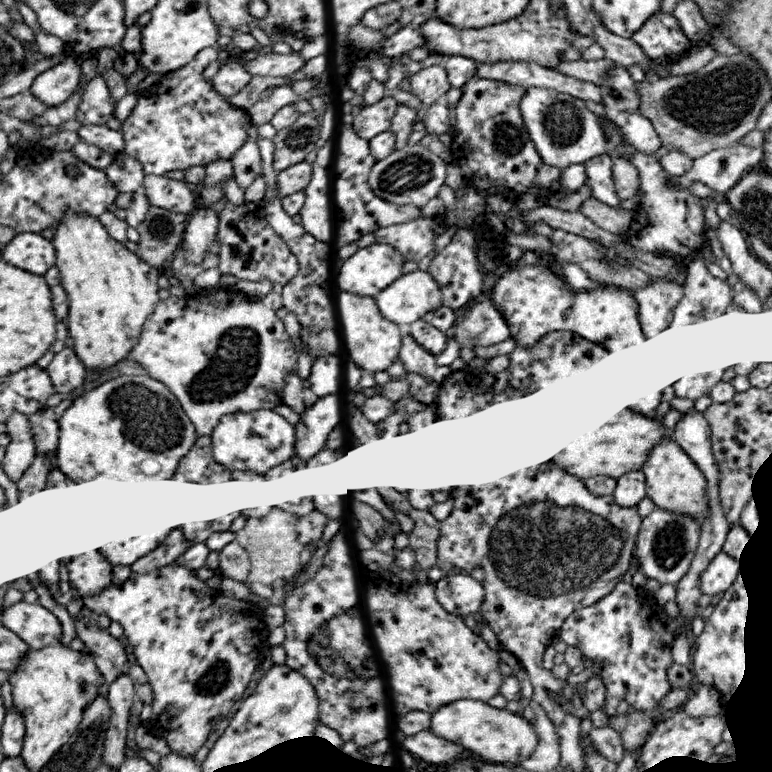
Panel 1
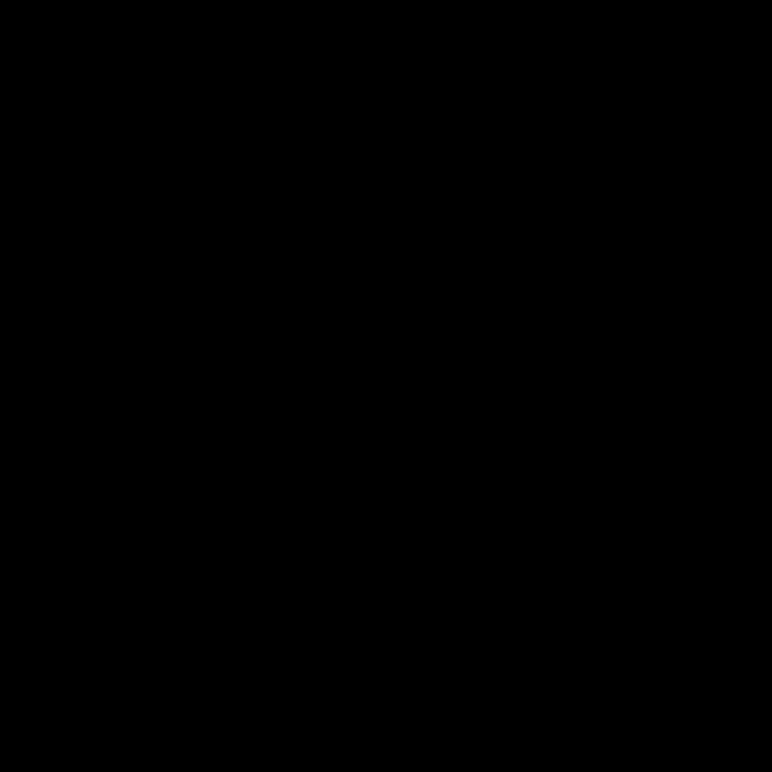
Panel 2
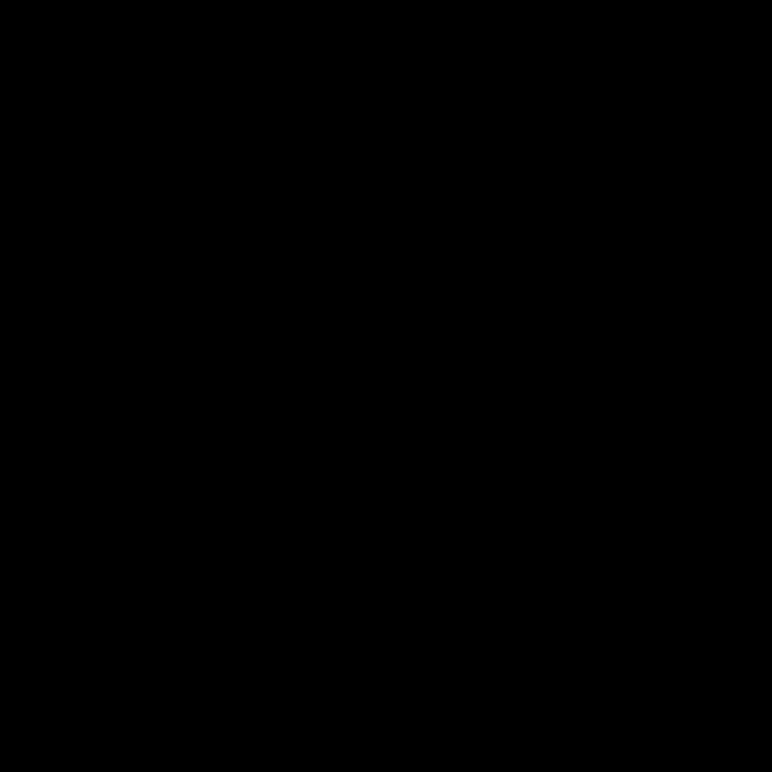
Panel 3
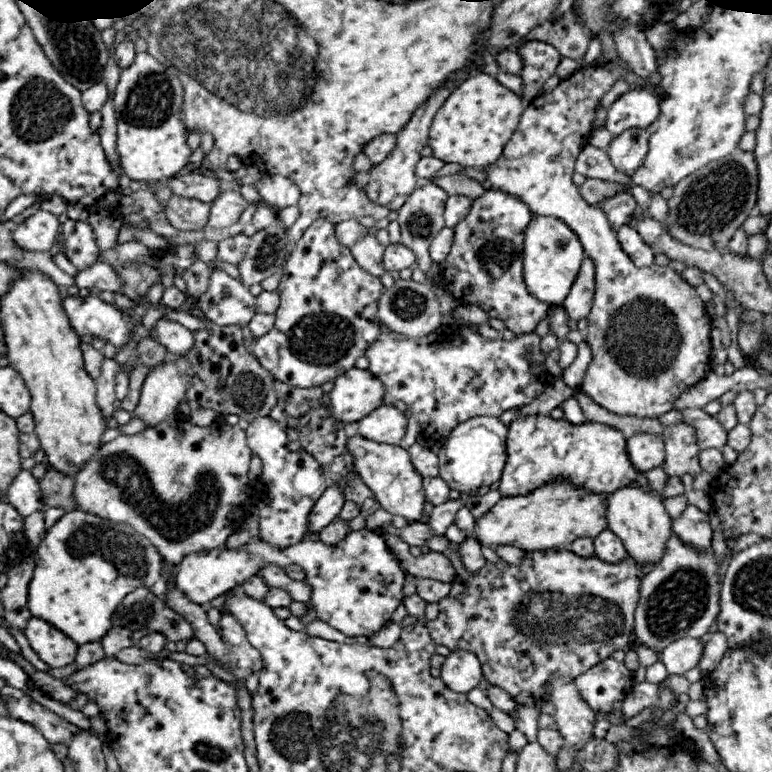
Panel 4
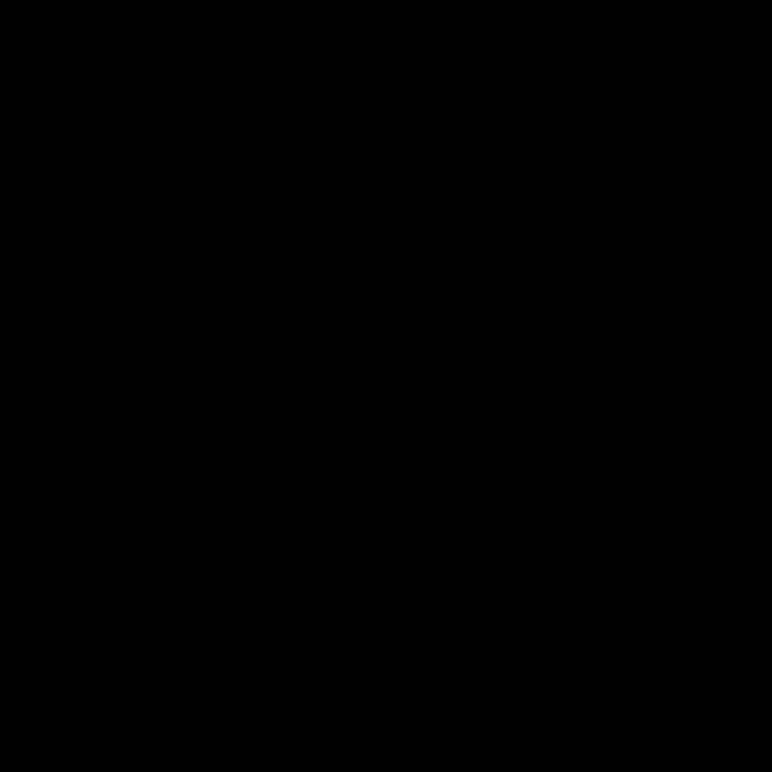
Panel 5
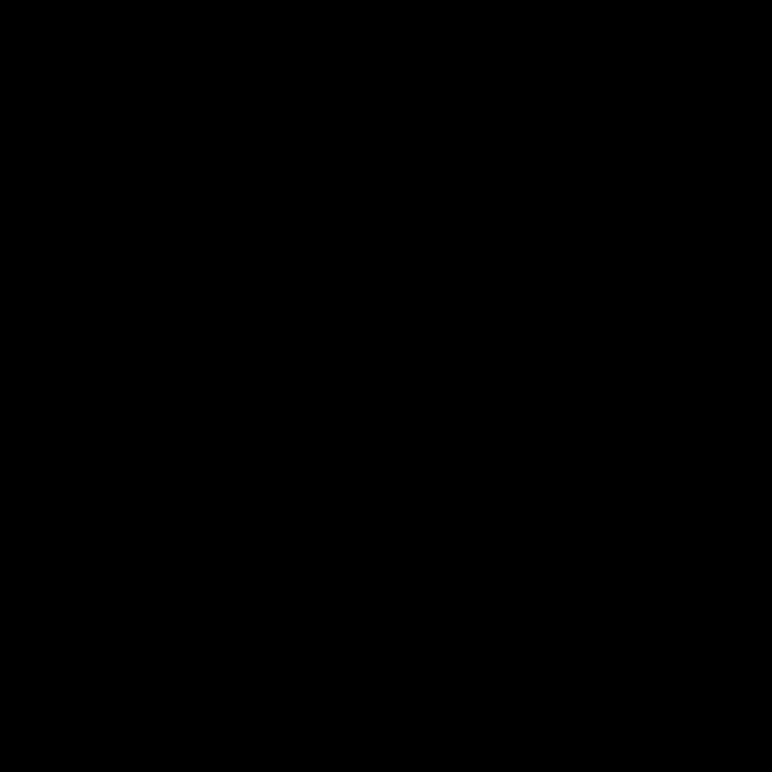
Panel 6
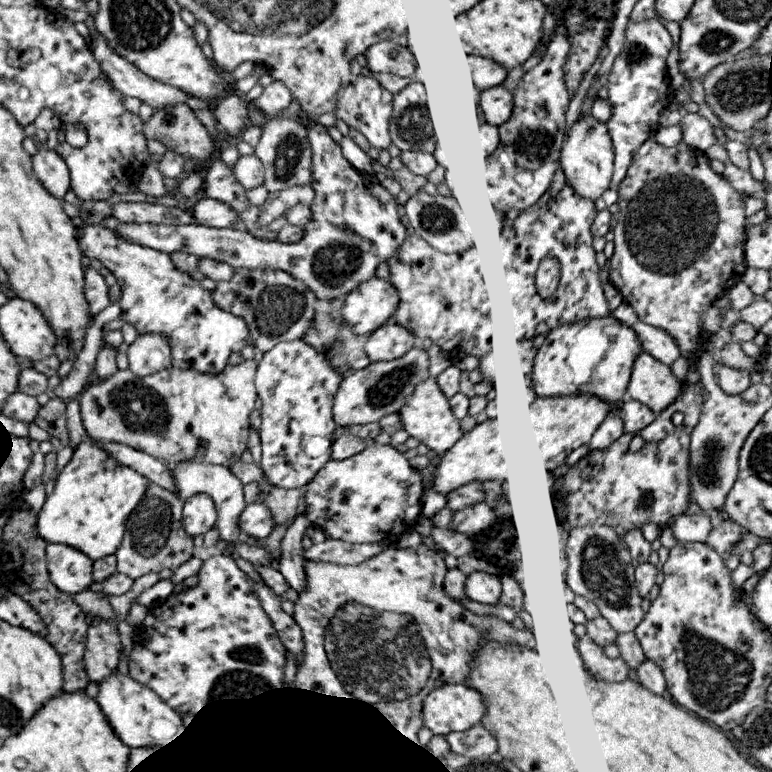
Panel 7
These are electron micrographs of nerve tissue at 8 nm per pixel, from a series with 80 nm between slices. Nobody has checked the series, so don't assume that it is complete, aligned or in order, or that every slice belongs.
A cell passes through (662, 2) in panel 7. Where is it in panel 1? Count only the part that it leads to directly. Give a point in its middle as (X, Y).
(619, 4)

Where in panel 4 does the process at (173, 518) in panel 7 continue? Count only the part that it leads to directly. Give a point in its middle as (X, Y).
(138, 614)

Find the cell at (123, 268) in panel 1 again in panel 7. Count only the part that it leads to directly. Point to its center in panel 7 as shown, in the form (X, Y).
(33, 242)

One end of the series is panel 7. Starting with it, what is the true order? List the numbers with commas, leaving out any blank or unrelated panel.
7, 4, 1

